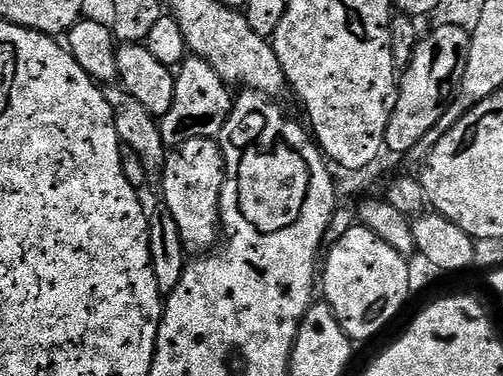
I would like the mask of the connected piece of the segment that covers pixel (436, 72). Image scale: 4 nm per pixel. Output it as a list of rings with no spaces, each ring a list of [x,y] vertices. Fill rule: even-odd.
[[[453,25],[436,26],[432,30],[418,40],[412,59],[398,80],[399,96],[385,133],[385,147],[388,152],[411,151],[413,145],[417,145],[417,141],[421,141],[421,137],[425,137],[425,133],[433,129],[433,125],[437,125],[441,113],[445,113],[447,104],[455,95],[461,73],[465,73],[470,34],[463,28],[454,28]]]

